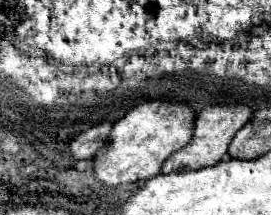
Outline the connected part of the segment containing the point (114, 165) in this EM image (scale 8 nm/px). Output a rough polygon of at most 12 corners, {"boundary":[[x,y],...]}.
{"boundary":[[146,101],[94,157],[108,187],[152,179],[184,147],[194,113]]}

